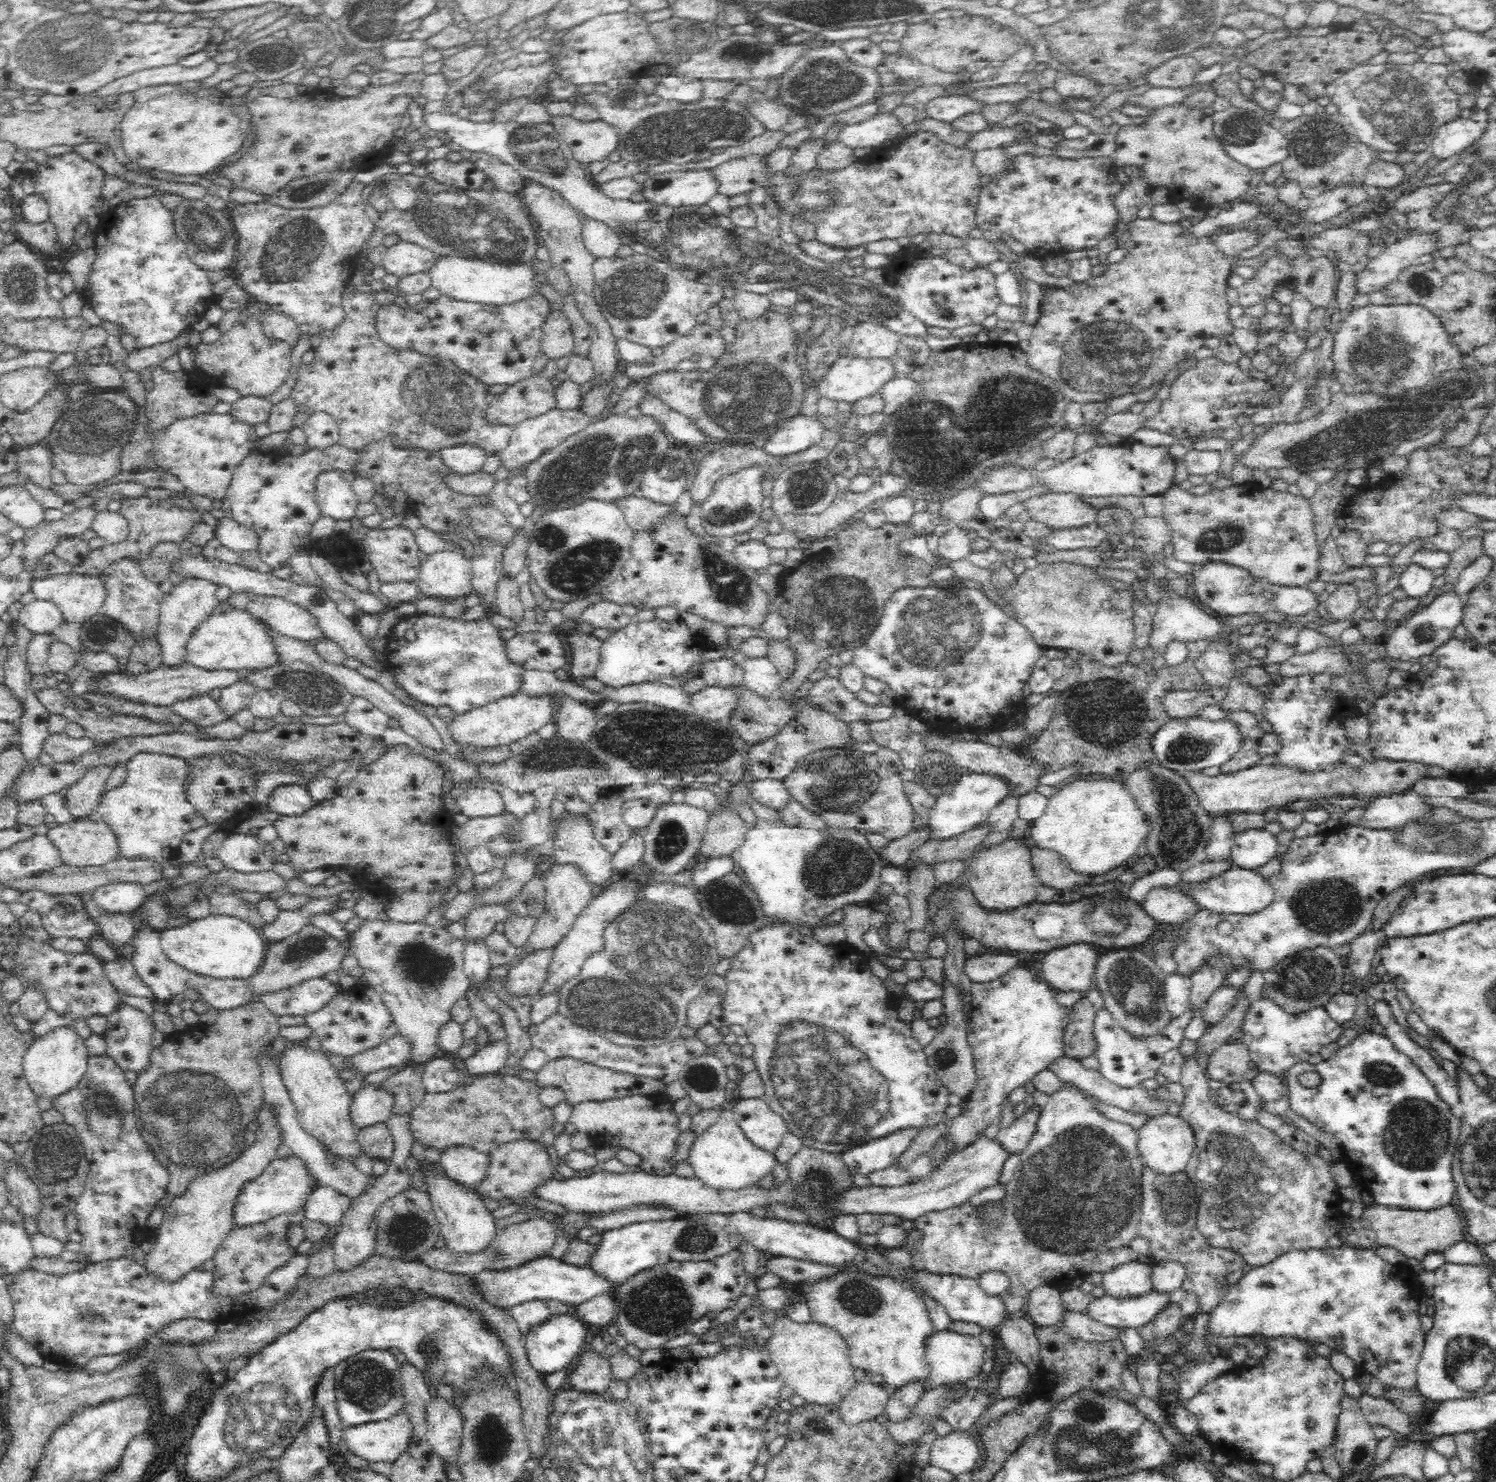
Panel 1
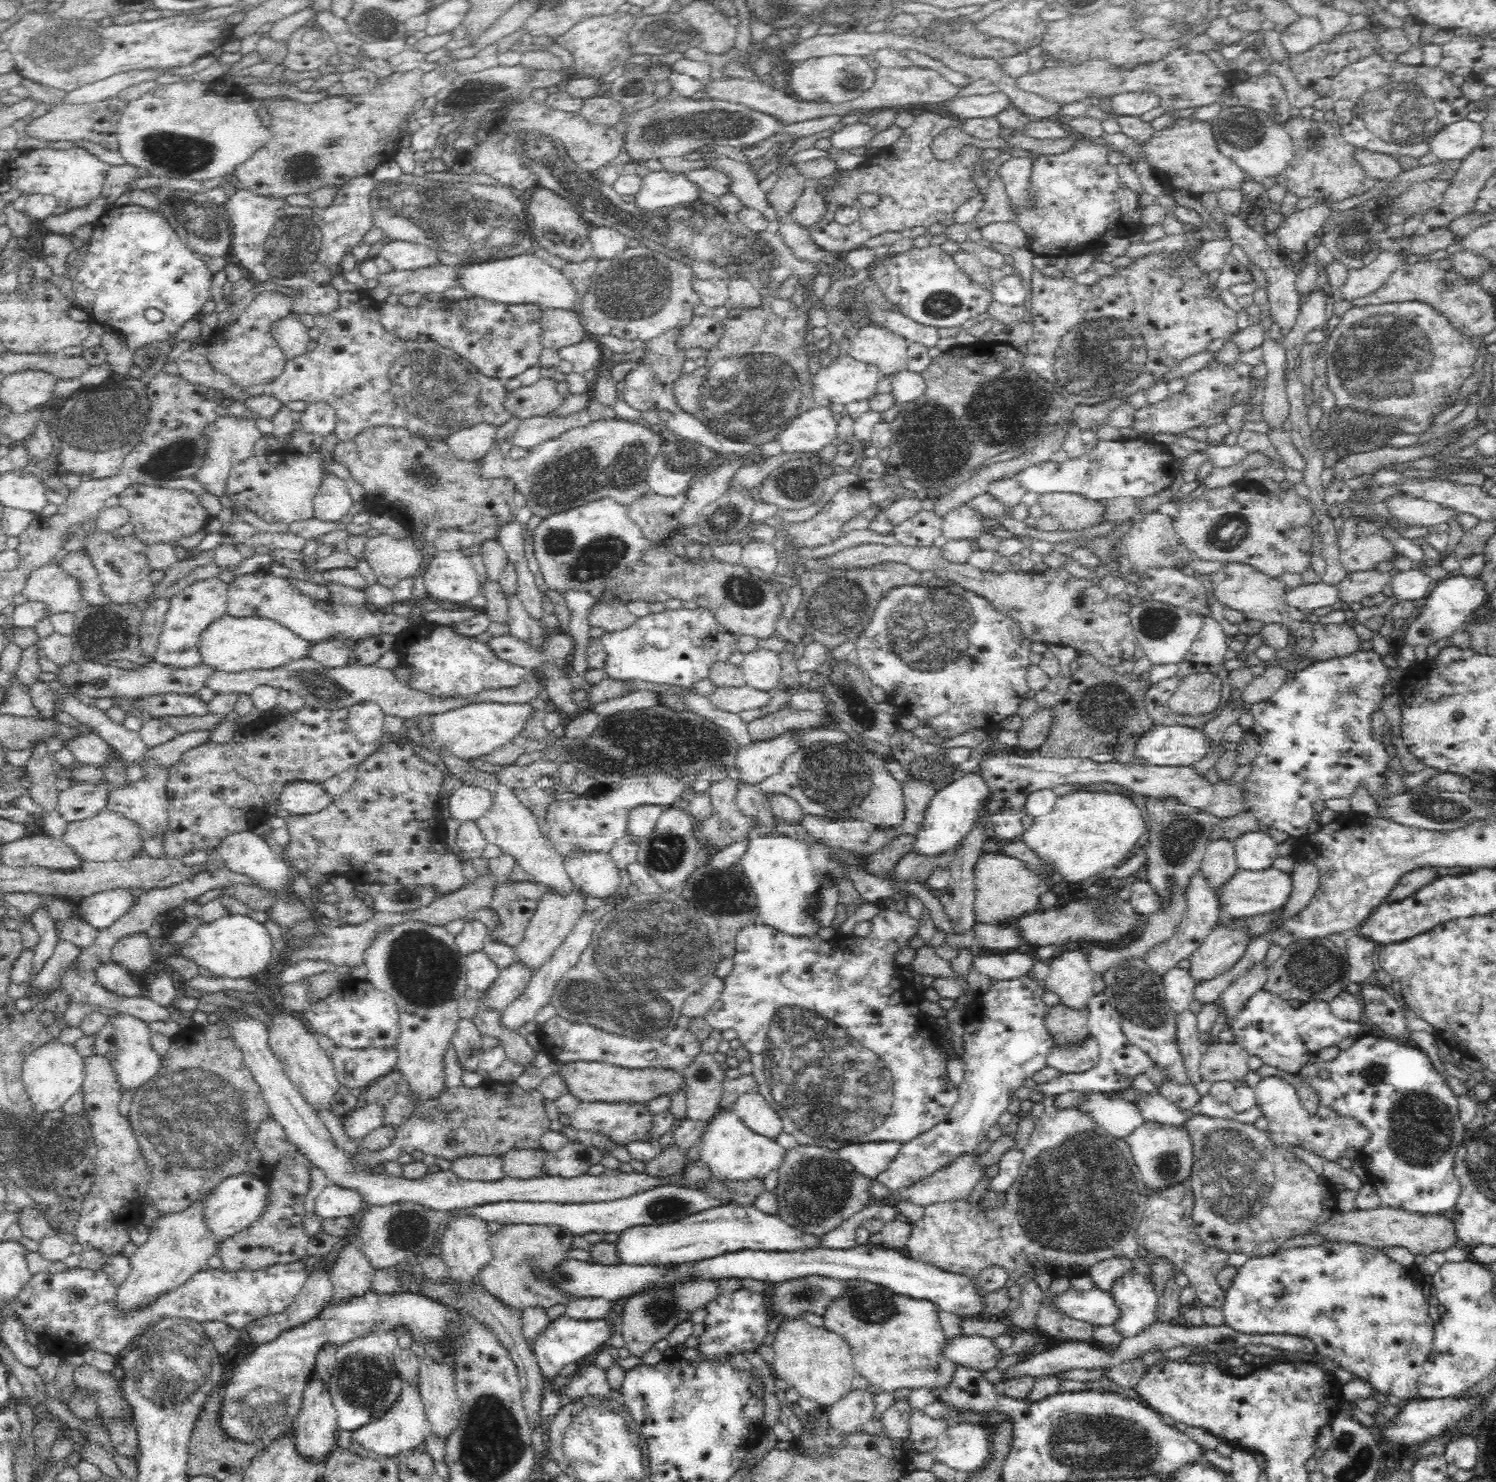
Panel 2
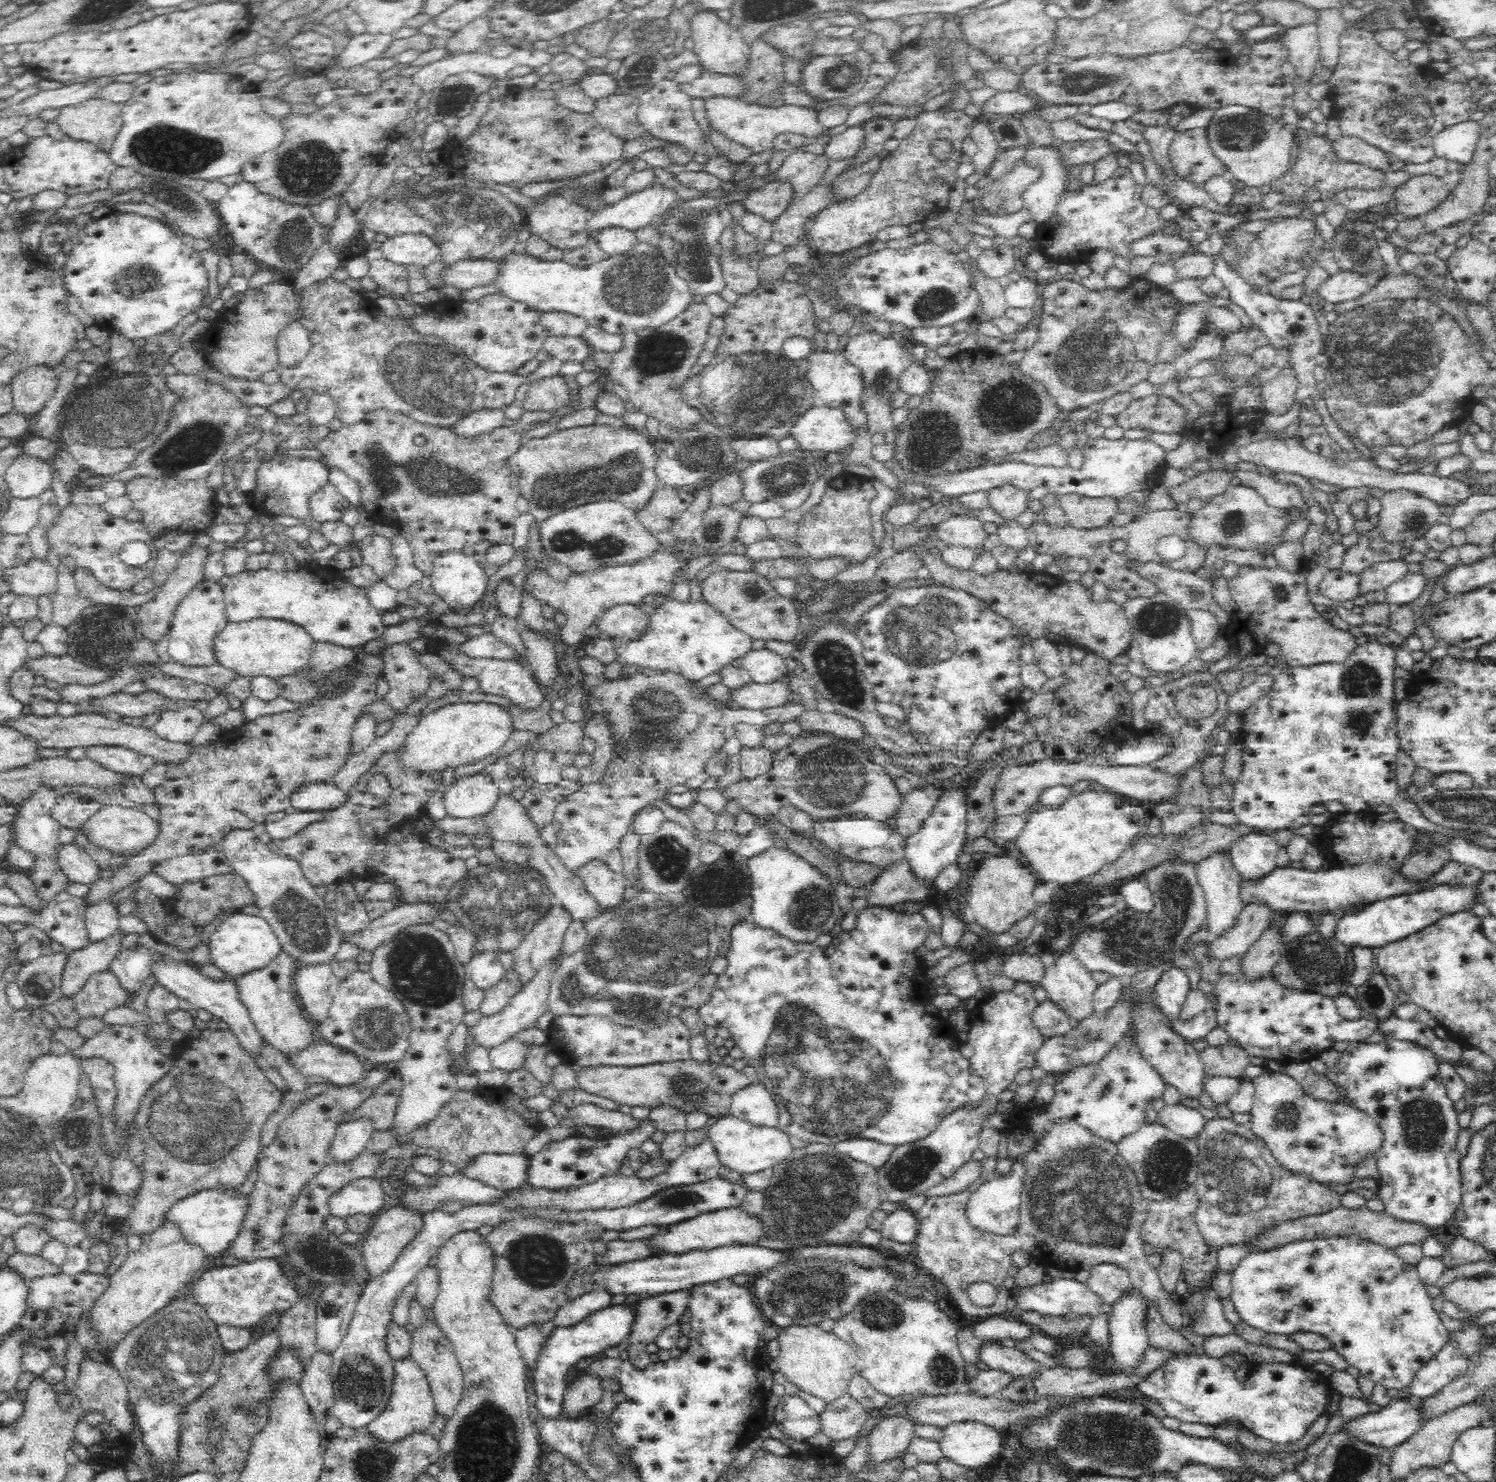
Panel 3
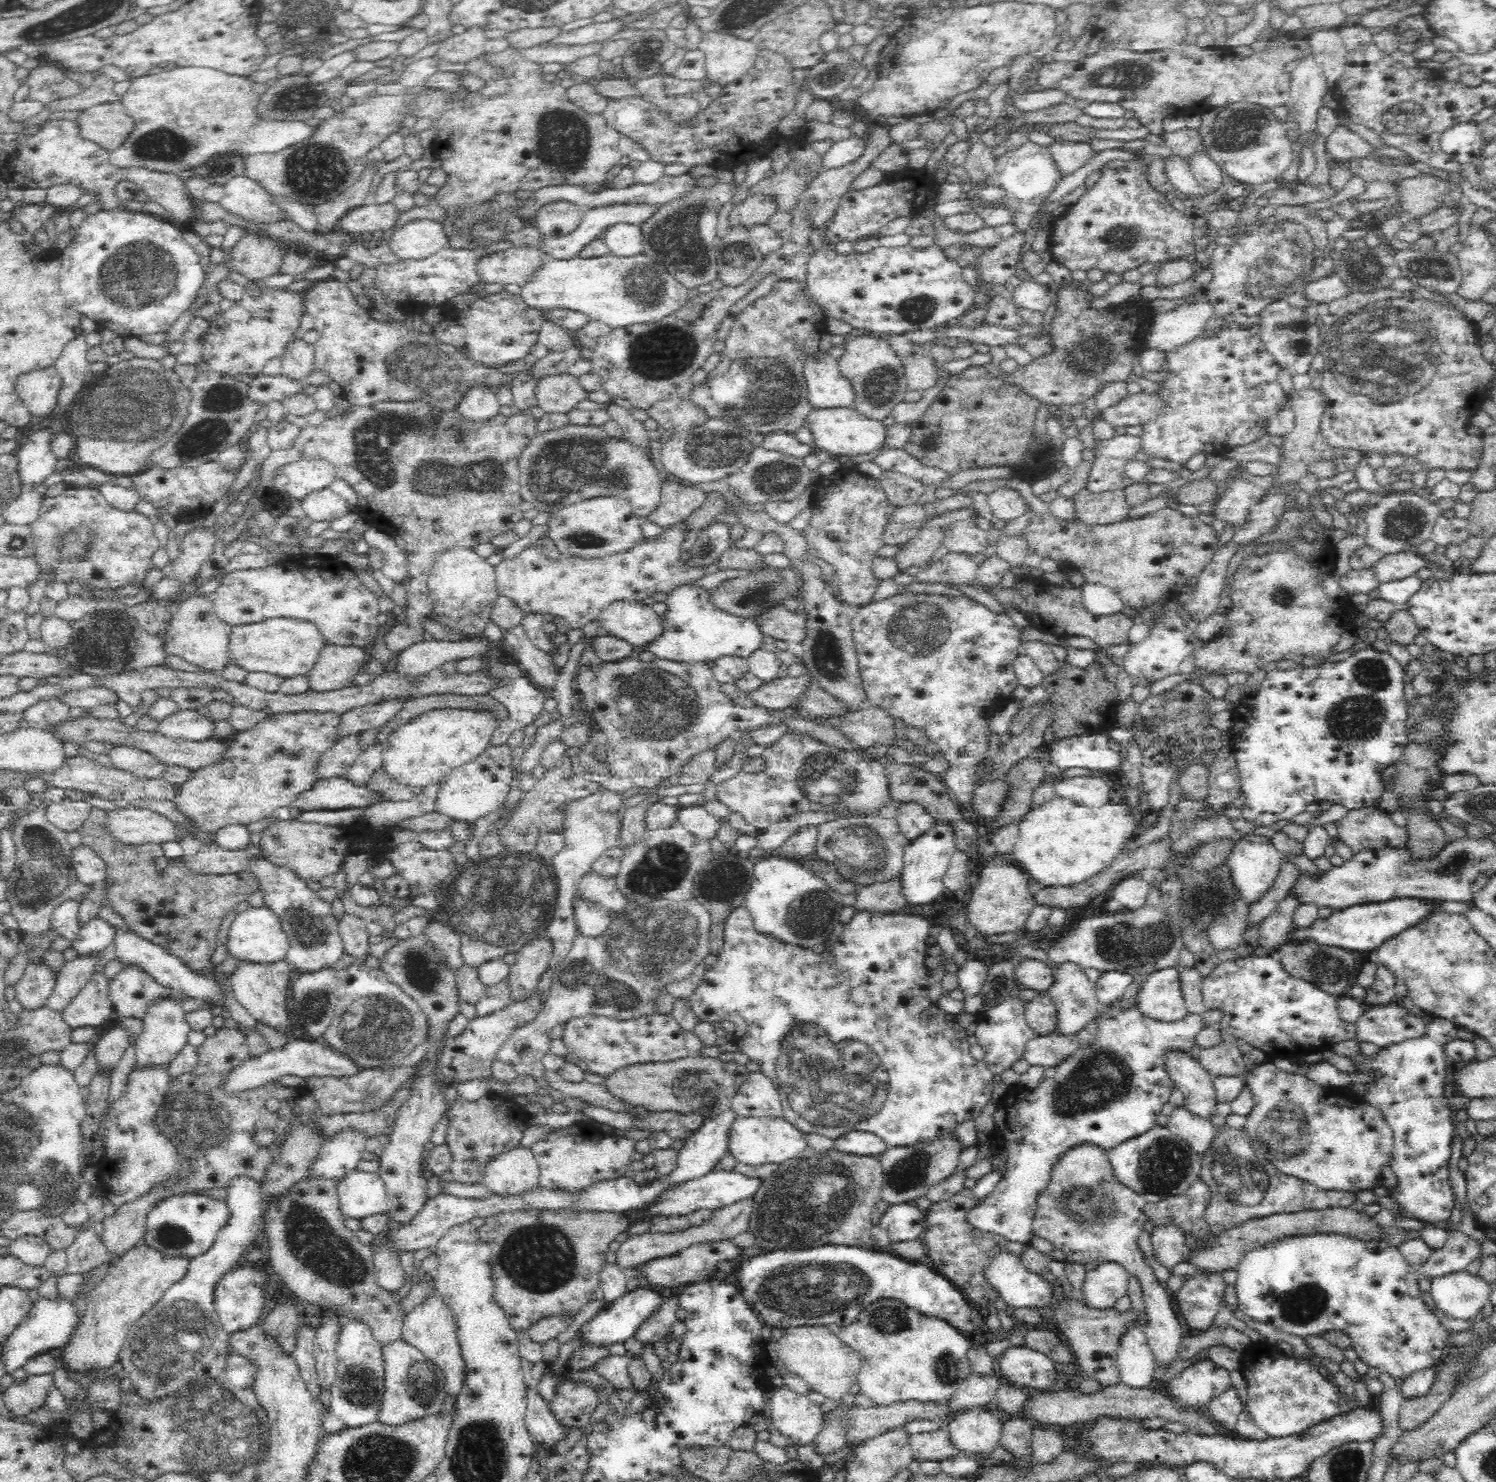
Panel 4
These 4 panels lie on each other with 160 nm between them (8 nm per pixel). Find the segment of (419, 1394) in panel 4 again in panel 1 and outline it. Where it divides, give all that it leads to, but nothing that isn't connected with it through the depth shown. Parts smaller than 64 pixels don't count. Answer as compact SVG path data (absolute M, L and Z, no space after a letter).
M402 1408L385 1420L373 1421L343 1432L342 1448L368 1462L393 1463L404 1457L416 1427L412 1425L408 1411Z

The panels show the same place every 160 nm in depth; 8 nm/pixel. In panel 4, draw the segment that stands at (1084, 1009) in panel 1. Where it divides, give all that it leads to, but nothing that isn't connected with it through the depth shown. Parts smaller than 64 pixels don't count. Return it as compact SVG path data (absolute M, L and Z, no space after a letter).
M1047 993L1024 1002L1023 1013L1026 1024L1037 1035L1047 1035L1056 1026L1056 1007Z

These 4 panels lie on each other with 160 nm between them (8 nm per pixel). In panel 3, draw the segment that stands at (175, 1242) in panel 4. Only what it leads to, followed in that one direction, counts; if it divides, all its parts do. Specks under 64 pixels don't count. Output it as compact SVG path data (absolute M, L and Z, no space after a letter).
M232 1189L200 1191L172 1204L162 1214L159 1226L174 1225L188 1245L200 1247L205 1256L209 1260L213 1260L215 1257L227 1253L229 1245L237 1237L249 1206L247 1200L248 1198L232 1194Z

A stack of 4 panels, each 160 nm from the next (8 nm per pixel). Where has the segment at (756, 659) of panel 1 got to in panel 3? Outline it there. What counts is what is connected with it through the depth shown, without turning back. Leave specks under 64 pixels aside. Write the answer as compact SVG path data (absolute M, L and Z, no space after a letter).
M766 647L751 650L742 657L745 669L751 674L754 683L766 684L787 678L784 657L768 650Z

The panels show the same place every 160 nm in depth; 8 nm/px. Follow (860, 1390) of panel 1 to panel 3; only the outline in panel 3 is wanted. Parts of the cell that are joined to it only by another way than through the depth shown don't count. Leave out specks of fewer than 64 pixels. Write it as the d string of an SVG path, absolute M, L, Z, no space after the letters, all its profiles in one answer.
M848 1393L834 1402L828 1403L821 1414L821 1431L831 1442L846 1440L857 1436L868 1415Z

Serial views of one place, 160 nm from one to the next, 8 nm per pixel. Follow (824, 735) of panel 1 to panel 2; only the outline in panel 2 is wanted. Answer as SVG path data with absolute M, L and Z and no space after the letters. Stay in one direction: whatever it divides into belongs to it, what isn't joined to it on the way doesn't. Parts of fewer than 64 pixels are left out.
M788 733L740 747L734 758L739 782L742 785L756 785L767 776L780 772L786 756L800 747L791 740L791 736Z

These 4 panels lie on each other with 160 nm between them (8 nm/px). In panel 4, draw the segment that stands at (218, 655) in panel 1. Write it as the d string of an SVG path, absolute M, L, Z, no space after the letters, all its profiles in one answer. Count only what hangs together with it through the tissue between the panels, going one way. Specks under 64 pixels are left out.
M271 618L254 624L231 627L231 660L247 672L268 672L282 678L306 675L316 666L320 653L331 642L312 622L293 618Z

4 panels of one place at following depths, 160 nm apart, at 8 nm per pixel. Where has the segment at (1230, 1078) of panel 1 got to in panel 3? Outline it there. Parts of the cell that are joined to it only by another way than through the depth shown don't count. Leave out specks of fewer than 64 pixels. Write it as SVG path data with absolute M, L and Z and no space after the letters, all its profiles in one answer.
M1230 1044L1218 1047L1208 1045L1199 1056L1204 1063L1206 1076L1224 1075L1237 1079L1245 1074L1244 1069L1250 1058L1243 1049Z

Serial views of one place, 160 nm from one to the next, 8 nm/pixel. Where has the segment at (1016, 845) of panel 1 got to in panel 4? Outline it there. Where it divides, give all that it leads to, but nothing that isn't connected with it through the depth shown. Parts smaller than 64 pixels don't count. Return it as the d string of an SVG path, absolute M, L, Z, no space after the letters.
M994 854L987 858L986 866L980 872L979 881L973 888L972 899L968 905L970 927L975 928L984 938L1026 930L1028 918L1037 906L1033 895L1028 891L1027 877L1011 864L1008 857Z

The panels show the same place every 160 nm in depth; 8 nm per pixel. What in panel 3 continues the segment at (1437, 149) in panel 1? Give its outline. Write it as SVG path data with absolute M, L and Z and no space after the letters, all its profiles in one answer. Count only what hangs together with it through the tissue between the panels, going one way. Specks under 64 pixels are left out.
M1472 119L1444 129L1433 140L1438 157L1467 165L1473 157L1479 139L1479 124Z

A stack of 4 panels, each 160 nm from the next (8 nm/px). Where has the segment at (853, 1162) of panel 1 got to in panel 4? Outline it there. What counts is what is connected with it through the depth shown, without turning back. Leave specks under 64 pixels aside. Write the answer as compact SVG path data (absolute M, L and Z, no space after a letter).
M857 1125L848 1132L844 1132L842 1136L833 1139L833 1148L845 1154L861 1154L862 1156L875 1154L879 1156L887 1149L887 1144L877 1134Z

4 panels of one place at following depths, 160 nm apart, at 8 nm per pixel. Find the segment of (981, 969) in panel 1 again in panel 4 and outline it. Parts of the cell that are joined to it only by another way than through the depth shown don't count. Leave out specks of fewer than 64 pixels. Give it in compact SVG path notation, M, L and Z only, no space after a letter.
M1036 959L1026 960L1016 966L1015 979L1022 984L1026 990L1034 990L1044 994L1049 992L1054 986L1054 970L1046 967L1042 962Z

